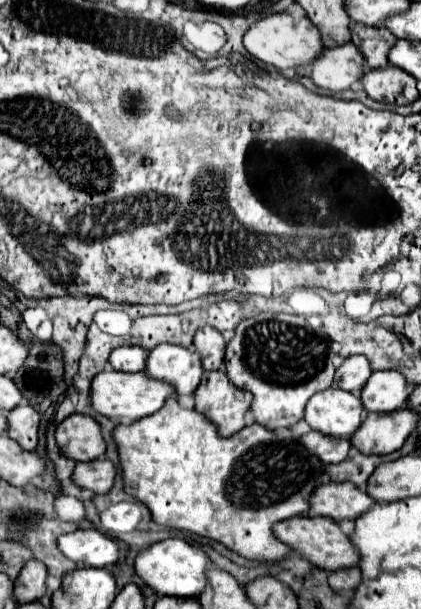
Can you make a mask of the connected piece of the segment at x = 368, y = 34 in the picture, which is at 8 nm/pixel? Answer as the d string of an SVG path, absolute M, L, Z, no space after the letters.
M350 23L350 31L360 33L360 53L368 67L386 67L388 49L394 45L396 37L386 27L368 27L362 23Z

